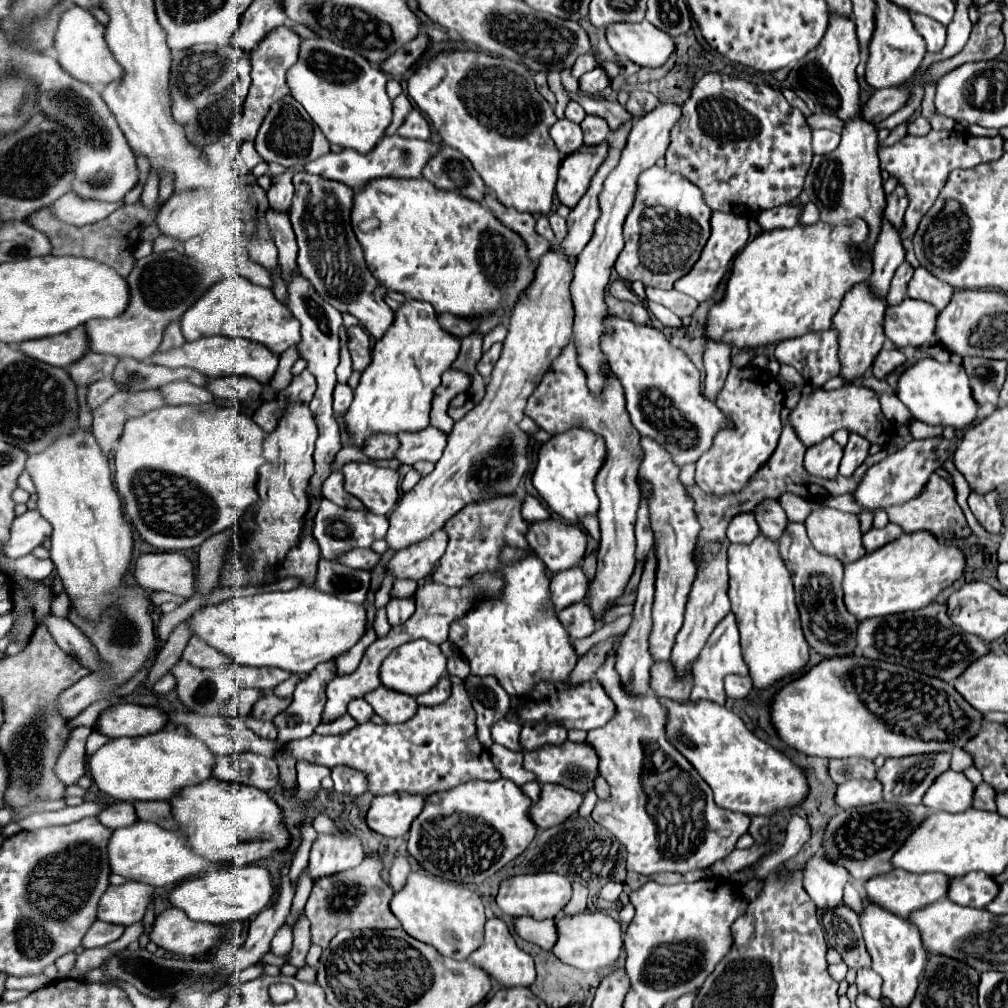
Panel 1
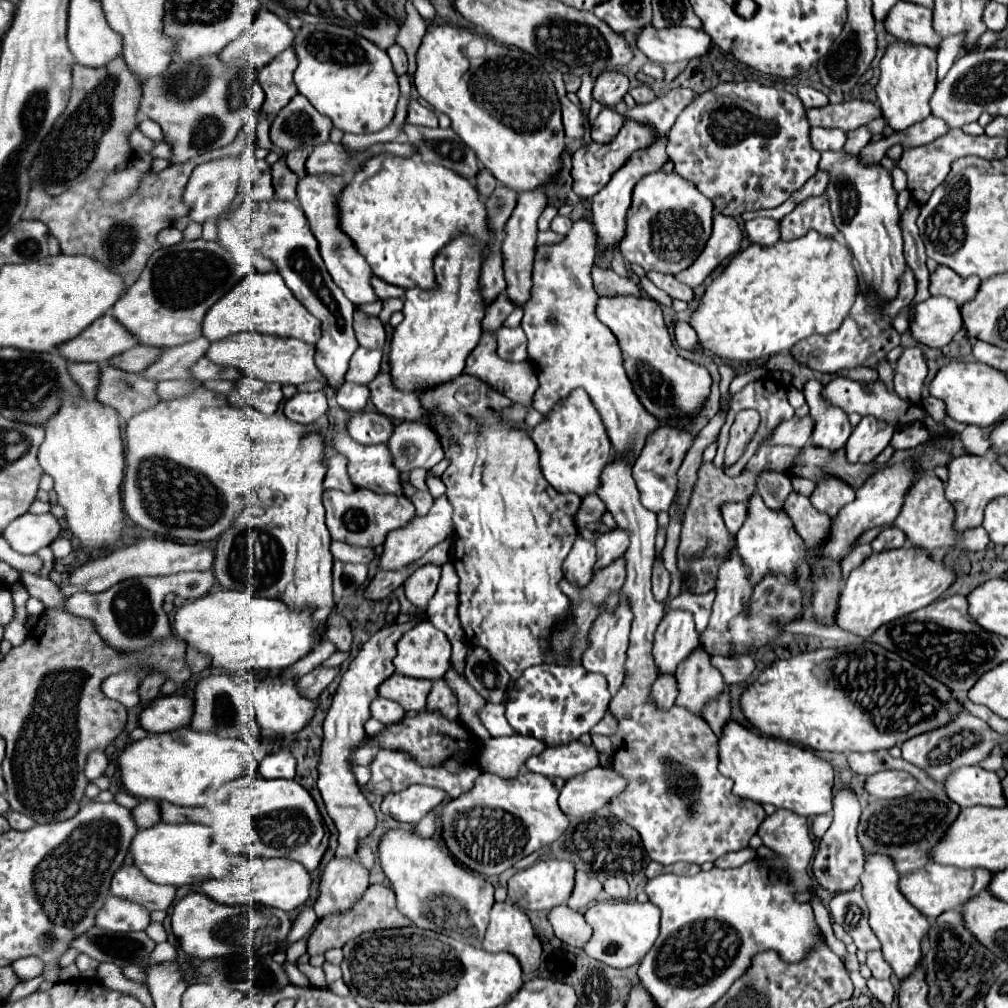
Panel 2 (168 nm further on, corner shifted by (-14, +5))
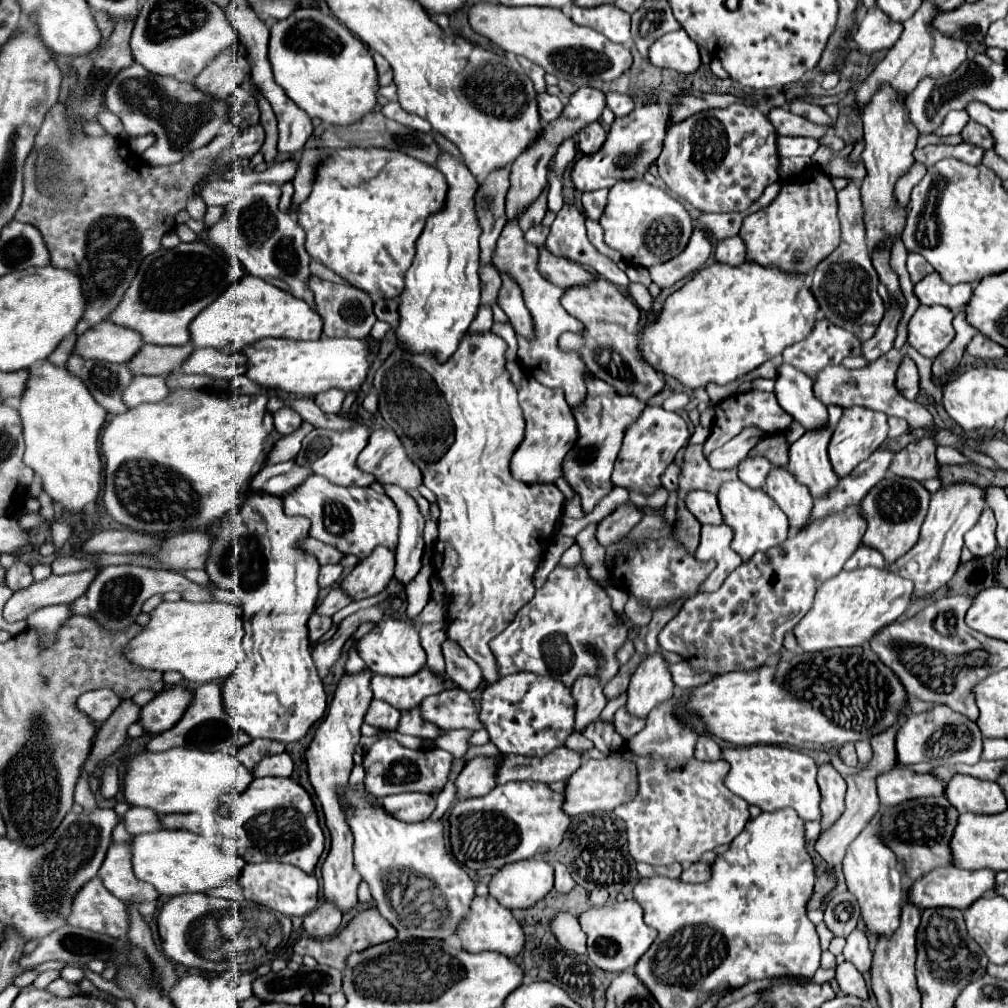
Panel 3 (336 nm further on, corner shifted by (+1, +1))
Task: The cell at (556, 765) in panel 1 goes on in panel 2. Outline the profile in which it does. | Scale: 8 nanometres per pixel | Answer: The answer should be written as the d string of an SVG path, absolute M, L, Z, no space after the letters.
M572 741L564 747L552 747L544 753L530 757L526 761L526 769L532 773L540 773L544 777L560 777L570 779L588 771L590 767L598 767L598 751L594 745L584 745L580 741Z

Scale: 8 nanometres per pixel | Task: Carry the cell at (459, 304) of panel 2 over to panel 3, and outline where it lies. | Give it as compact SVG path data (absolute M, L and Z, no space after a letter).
M441 151L441 163L437 163L437 169L445 175L449 183L449 199L445 201L445 207L433 215L429 215L429 221L425 223L425 229L421 237L417 239L417 255L413 265L409 267L405 275L405 291L401 295L401 305L399 305L399 327L397 327L397 339L413 349L415 353L423 351L435 351L439 361L447 361L455 351L461 341L461 337L467 333L477 307L479 307L479 237L481 237L481 225L475 213L475 193L479 191L479 181L471 171L465 167L461 159L453 159L447 151Z

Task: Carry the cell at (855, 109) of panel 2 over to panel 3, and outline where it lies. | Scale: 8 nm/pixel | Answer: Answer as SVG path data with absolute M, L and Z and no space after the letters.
M773 107L769 111L769 121L773 123L773 129L777 131L777 135L797 135L797 137L819 139L821 135L827 133L827 127L819 127L781 107Z

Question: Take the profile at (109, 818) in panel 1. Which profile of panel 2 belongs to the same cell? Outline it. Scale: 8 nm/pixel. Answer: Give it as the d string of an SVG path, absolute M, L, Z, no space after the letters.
M140 801L140 803L132 809L132 817L134 817L138 829L146 829L146 827L152 827L152 825L160 823L158 801Z

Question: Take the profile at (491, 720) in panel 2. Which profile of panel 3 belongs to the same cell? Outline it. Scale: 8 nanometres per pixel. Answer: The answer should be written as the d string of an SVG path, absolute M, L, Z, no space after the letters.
M459 687L425 697L419 703L419 711L425 721L435 723L443 731L451 729L477 731L483 727L479 717L475 715L473 699Z

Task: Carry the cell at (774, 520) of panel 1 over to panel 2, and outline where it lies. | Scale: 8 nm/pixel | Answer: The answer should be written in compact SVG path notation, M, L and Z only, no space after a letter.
M762 473L756 483L756 491L768 507L778 511L784 507L788 495L792 493L790 477L782 473Z

